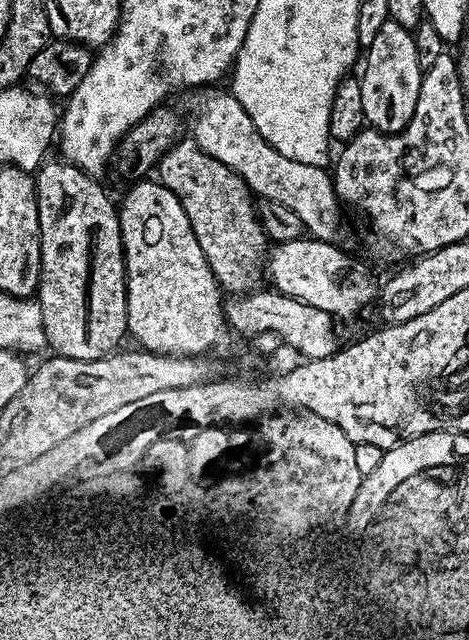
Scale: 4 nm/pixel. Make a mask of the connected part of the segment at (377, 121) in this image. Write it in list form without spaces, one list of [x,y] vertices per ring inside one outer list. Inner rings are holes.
[[[388,19],[385,27],[377,31],[373,43],[365,47],[365,57],[366,53],[367,62],[363,65],[359,82],[367,125],[383,133],[400,133],[409,123],[409,119],[413,119],[417,95],[423,82],[423,70],[418,66],[412,30]]]

